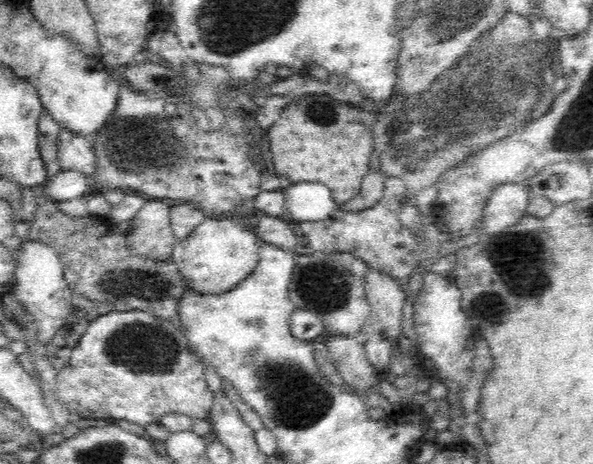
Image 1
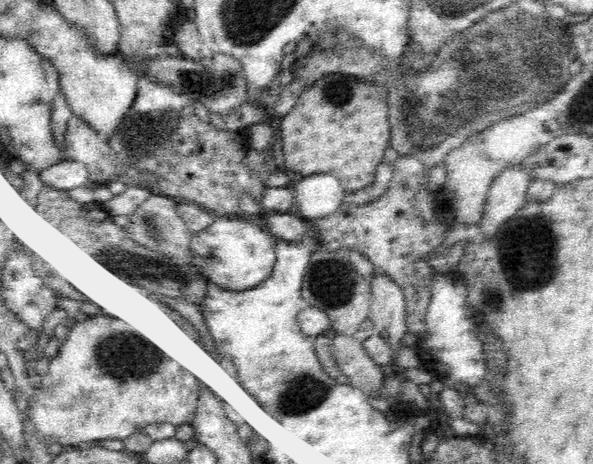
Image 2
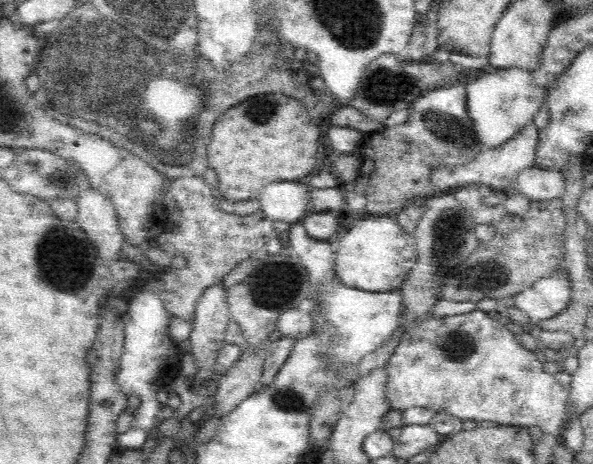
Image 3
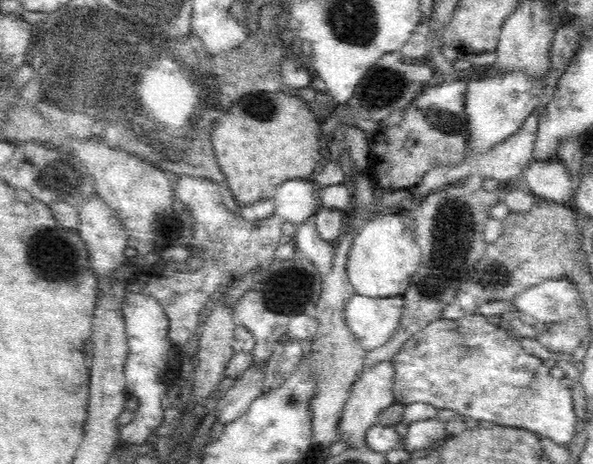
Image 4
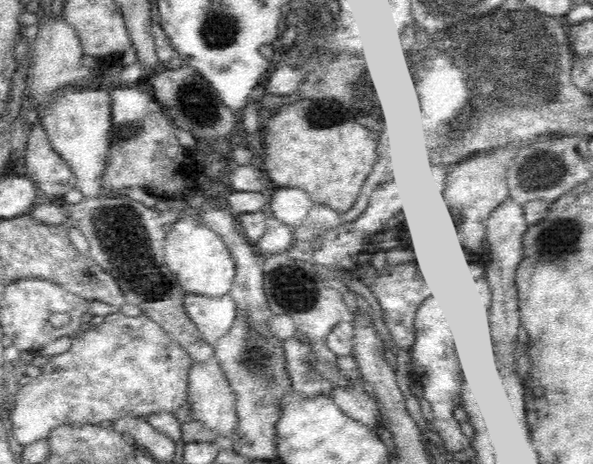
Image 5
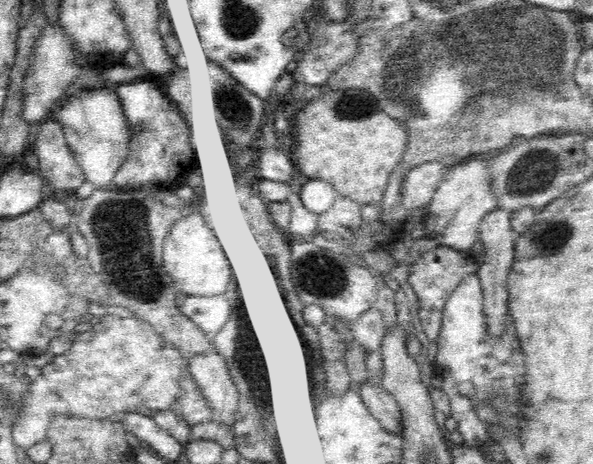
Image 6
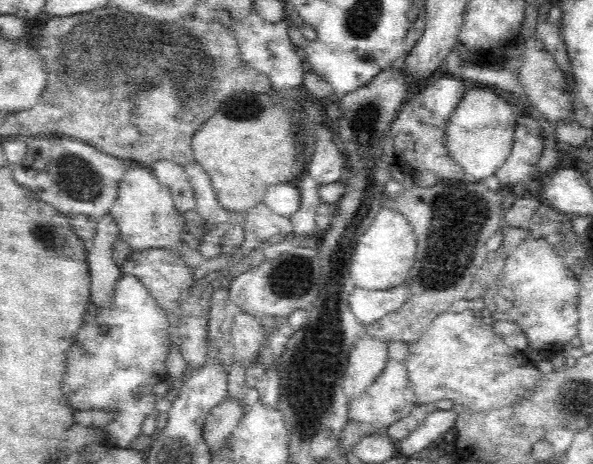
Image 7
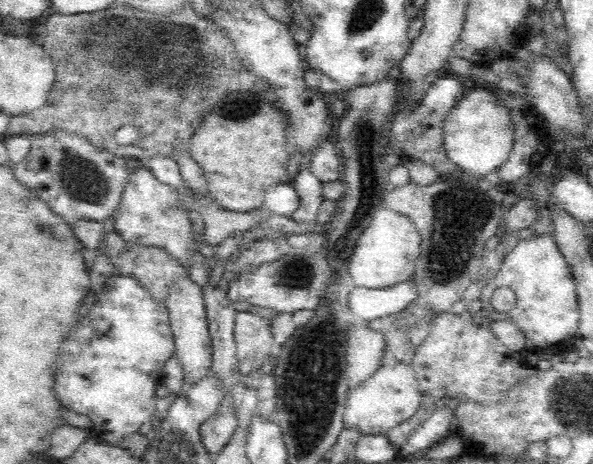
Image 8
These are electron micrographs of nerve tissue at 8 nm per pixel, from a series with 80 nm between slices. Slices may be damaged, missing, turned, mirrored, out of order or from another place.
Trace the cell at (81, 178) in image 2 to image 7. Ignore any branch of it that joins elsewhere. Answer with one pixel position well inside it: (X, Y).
(567, 192)

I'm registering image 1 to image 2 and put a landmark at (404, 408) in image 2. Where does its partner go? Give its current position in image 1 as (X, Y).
(399, 418)

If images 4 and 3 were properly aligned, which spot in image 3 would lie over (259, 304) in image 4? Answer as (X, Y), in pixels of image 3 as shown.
(251, 297)

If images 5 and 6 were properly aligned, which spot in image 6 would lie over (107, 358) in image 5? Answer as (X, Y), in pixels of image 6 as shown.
(104, 358)

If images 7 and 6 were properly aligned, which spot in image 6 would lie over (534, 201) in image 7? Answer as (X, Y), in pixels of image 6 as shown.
(43, 206)

